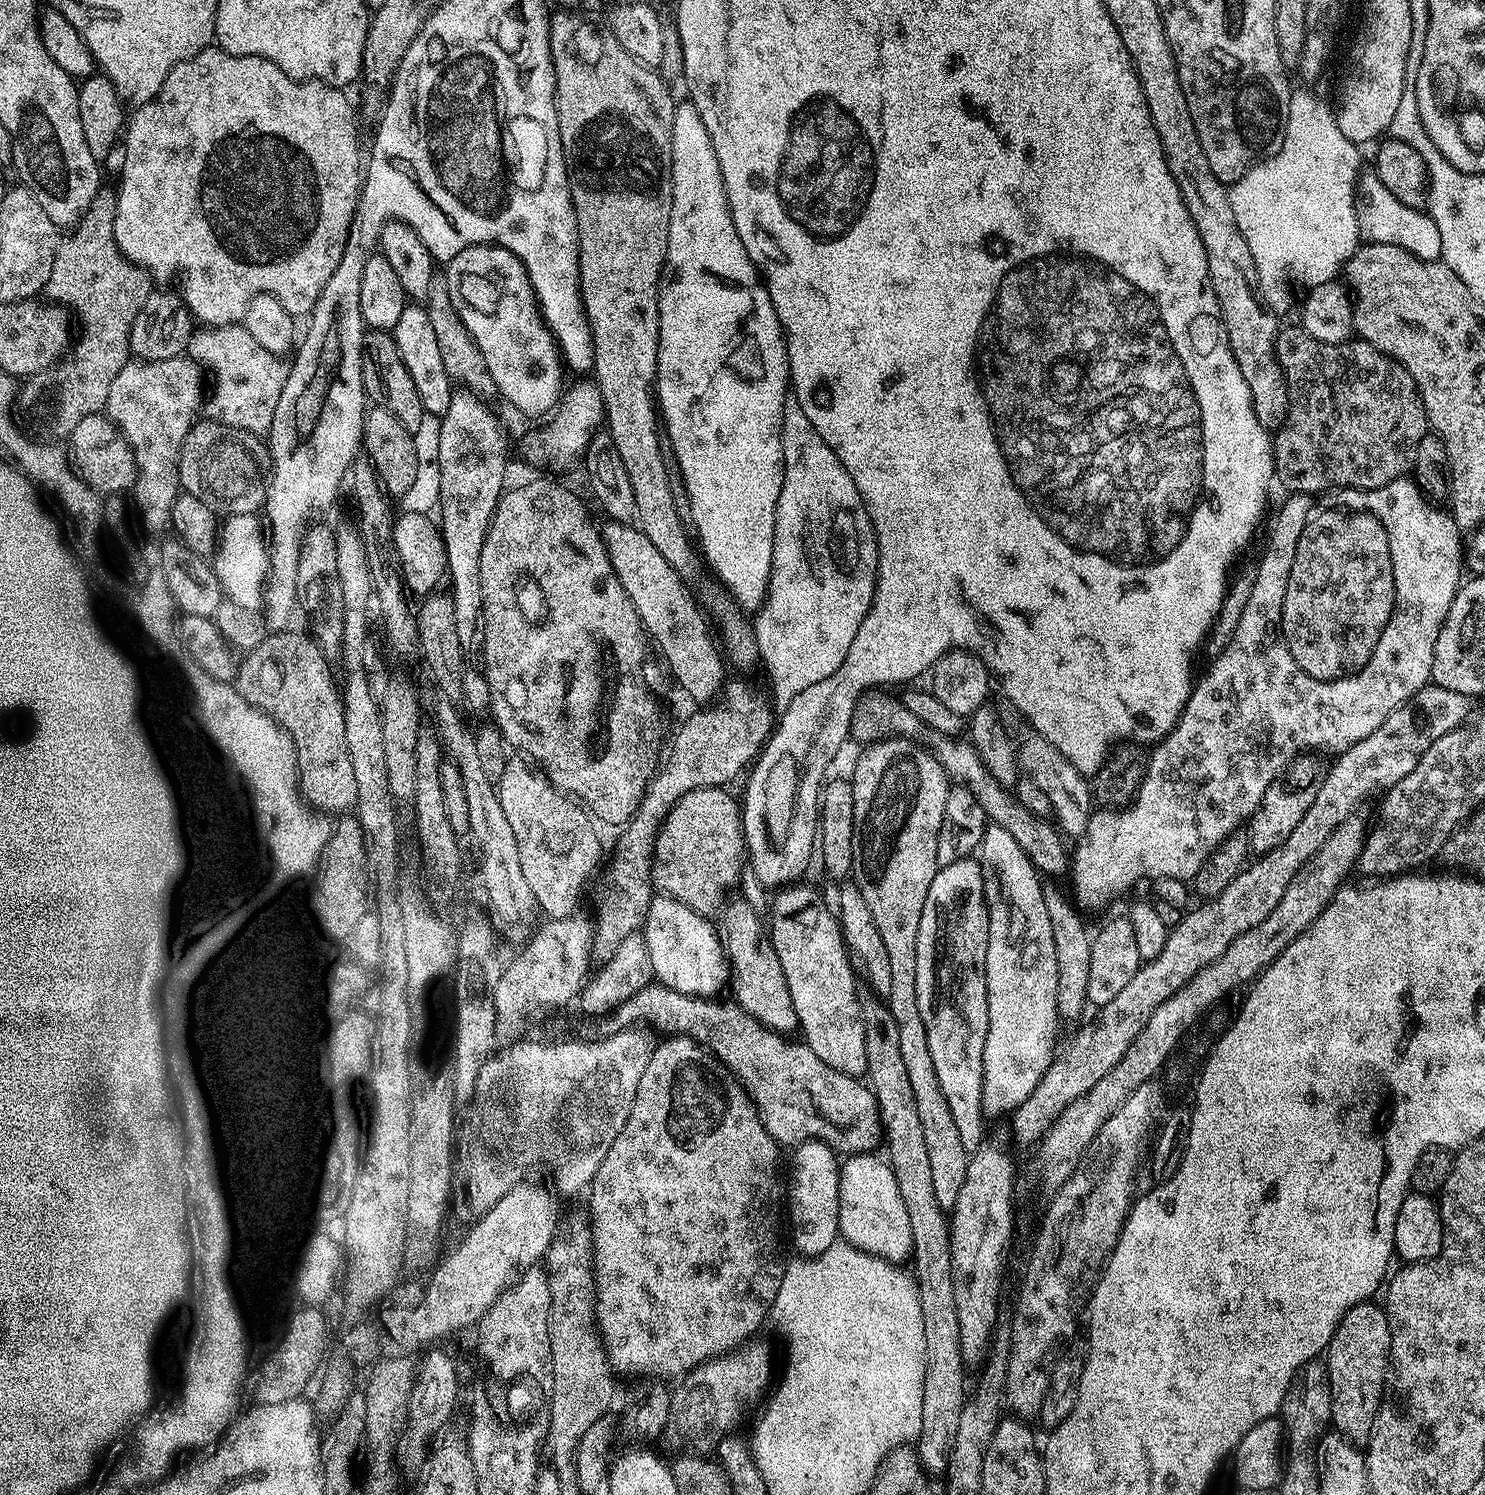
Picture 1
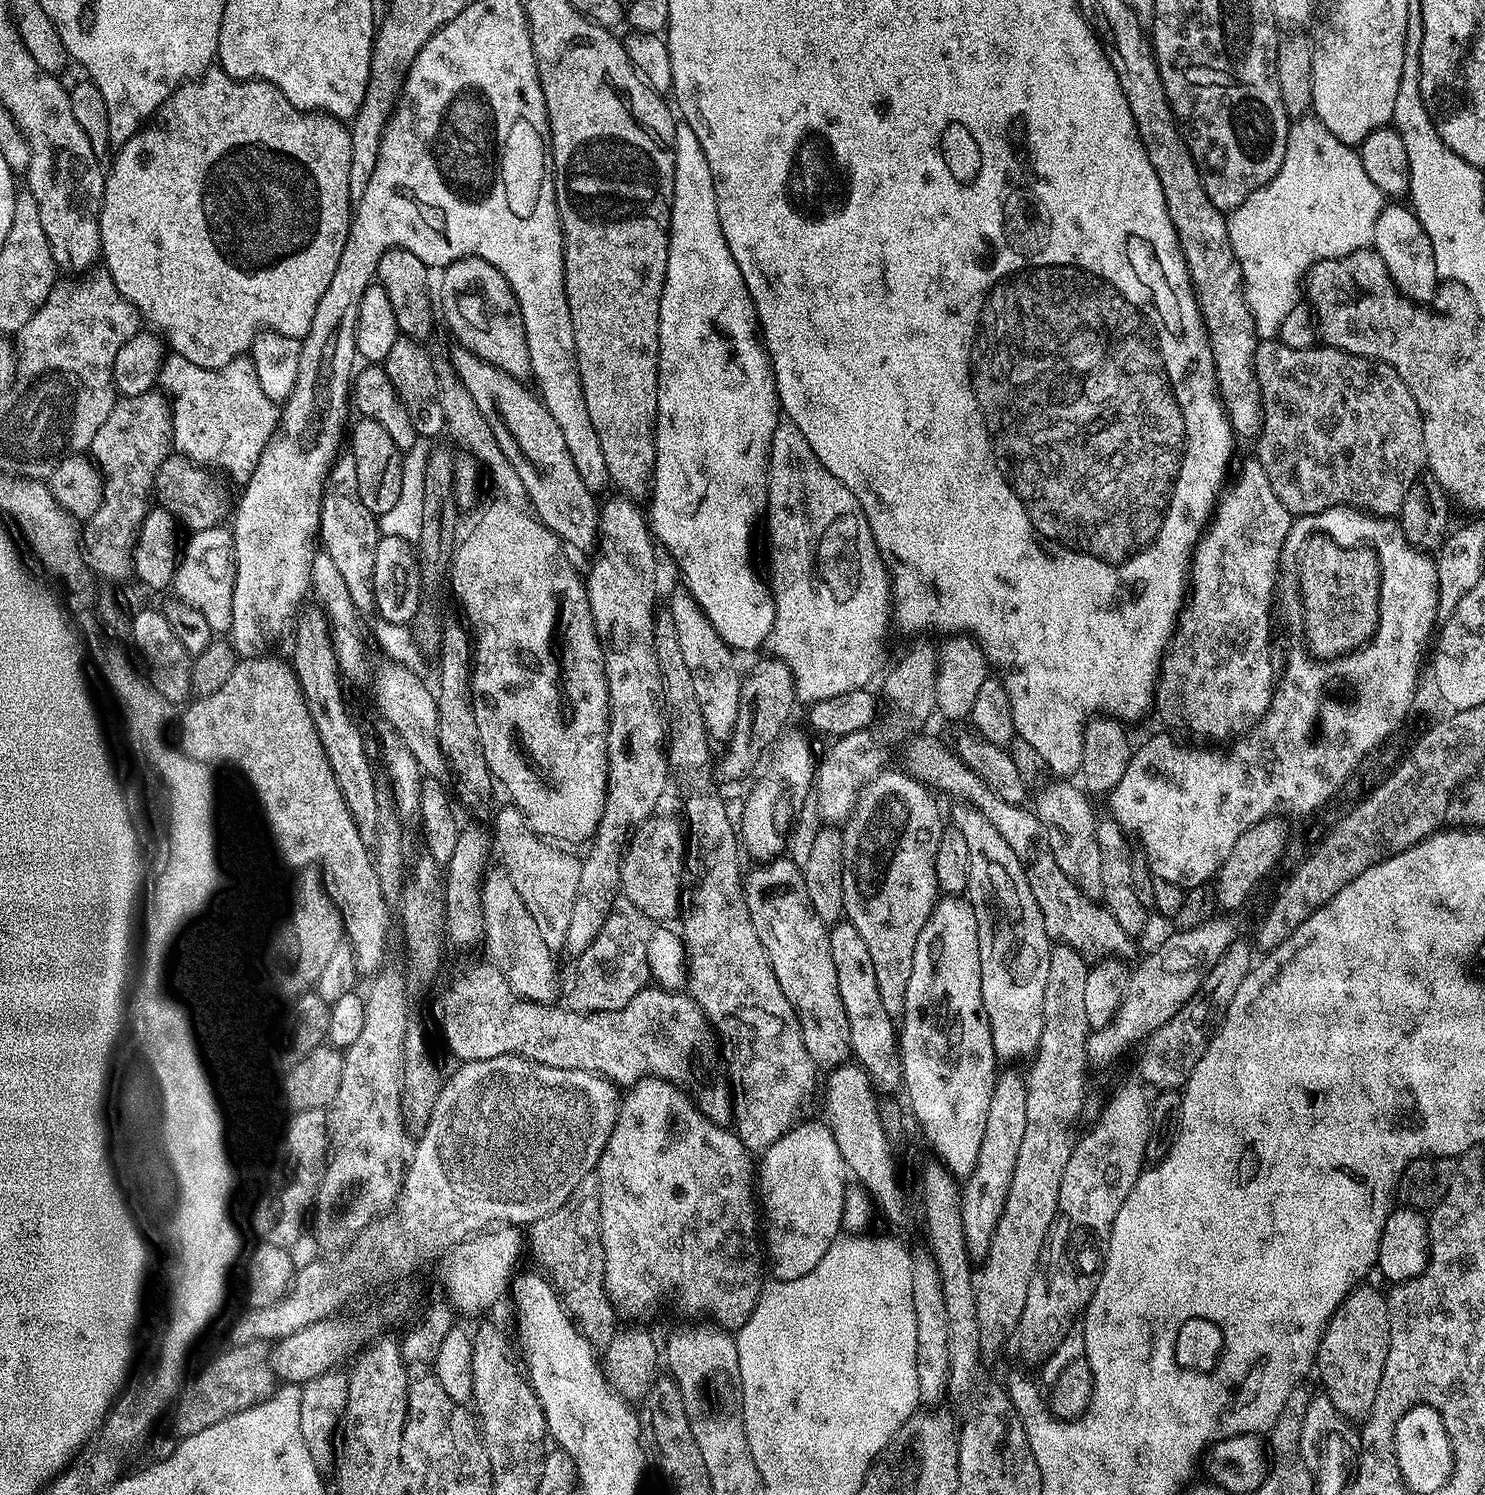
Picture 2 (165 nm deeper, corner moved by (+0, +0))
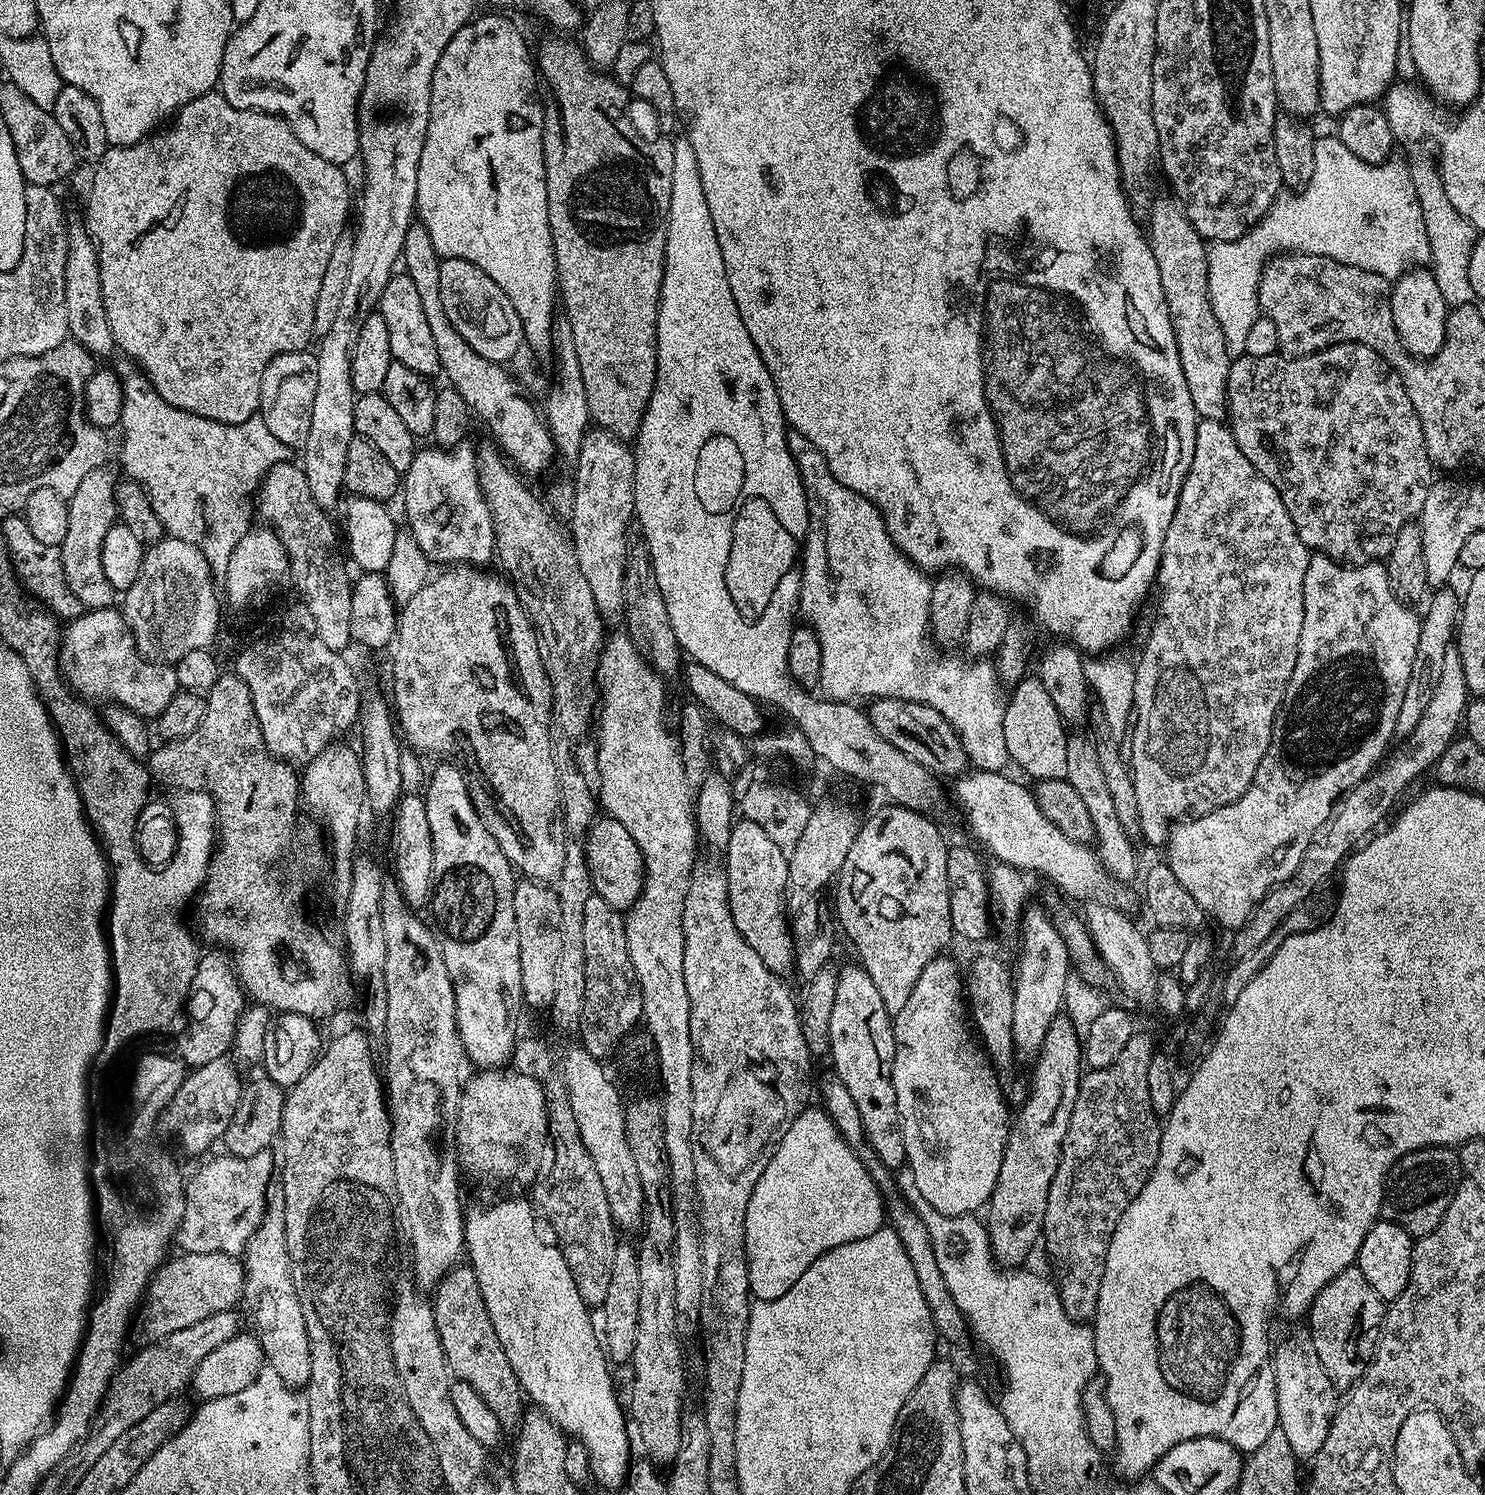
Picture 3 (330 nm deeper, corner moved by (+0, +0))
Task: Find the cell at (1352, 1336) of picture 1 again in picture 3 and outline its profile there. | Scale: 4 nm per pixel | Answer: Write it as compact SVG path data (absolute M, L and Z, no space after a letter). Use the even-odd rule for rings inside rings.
M1358 1266L1342 1270L1342 1274L1326 1282L1314 1298L1306 1313L1306 1328L1314 1350L1318 1350L1318 1362L1322 1362L1322 1370L1326 1370L1326 1378L1330 1378L1338 1390L1351 1389L1362 1378L1376 1353L1378 1329L1384 1322L1385 1311L1386 1302L1374 1294L1374 1286L1366 1282Z

